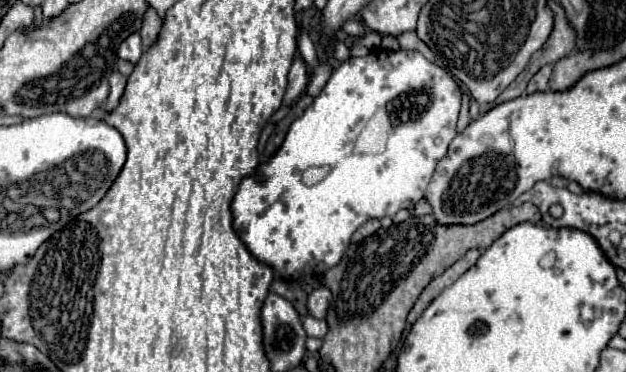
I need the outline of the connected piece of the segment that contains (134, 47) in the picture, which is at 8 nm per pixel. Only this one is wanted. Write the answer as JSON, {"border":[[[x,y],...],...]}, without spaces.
{"border":[[[131,33],[131,37],[127,37],[127,39],[119,45],[119,51],[117,51],[117,55],[119,55],[121,59],[127,59],[127,61],[131,61],[131,63],[137,63],[139,57],[141,57],[141,53],[143,53],[143,45],[141,45],[139,33]]]}

